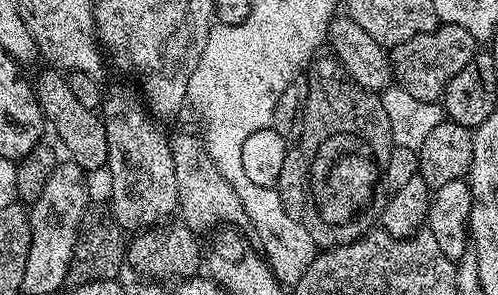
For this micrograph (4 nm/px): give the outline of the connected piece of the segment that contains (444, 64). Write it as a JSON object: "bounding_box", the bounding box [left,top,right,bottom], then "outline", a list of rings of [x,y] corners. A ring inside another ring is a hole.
{"bounding_box":[389,24,476,102],"outline":[[[439,24],[437,29],[416,35],[389,50],[396,85],[415,99],[441,102],[452,75],[467,65],[476,52],[474,36],[459,25]]]}

